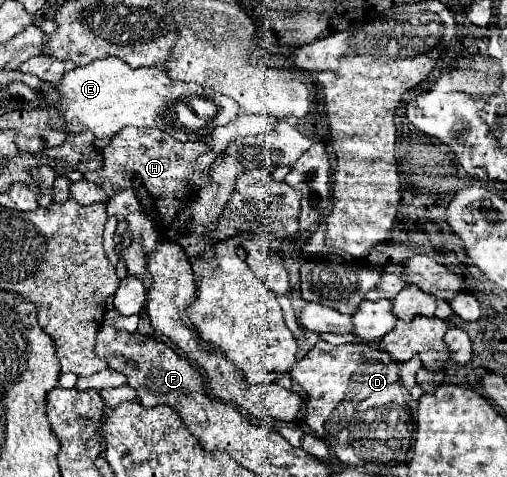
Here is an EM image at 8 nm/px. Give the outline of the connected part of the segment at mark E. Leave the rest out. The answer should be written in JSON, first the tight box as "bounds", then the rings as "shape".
{"bounds":[47,56,239,142],"shape":[[[107,56],[89,66],[79,66],[55,86],[59,92],[57,104],[47,98],[49,106],[57,106],[63,114],[71,134],[83,128],[91,130],[95,138],[111,138],[125,126],[159,128],[179,142],[197,142],[211,134],[217,126],[229,124],[239,114],[239,104],[233,98],[217,94],[205,86],[173,82],[165,68],[131,68],[121,58]]]}

